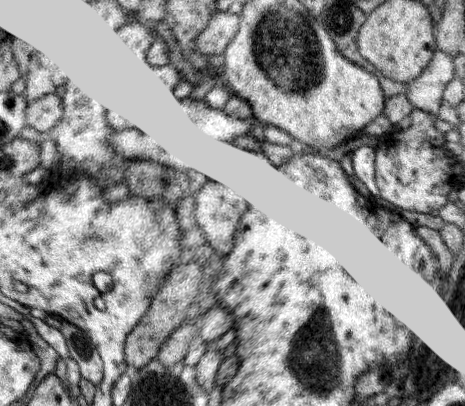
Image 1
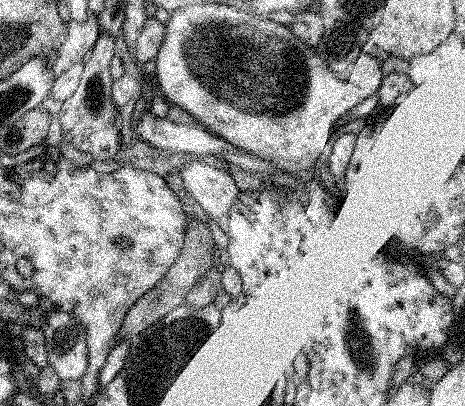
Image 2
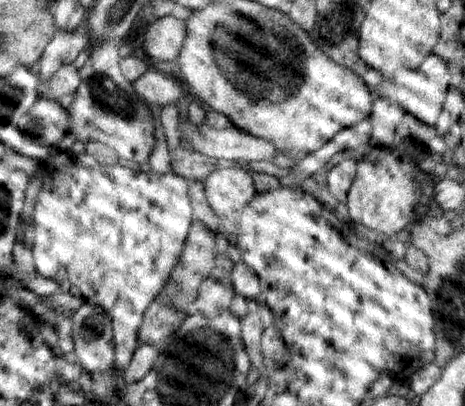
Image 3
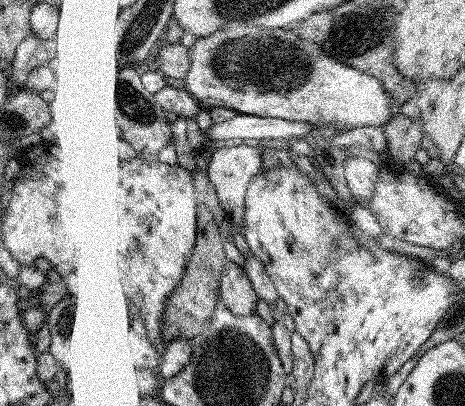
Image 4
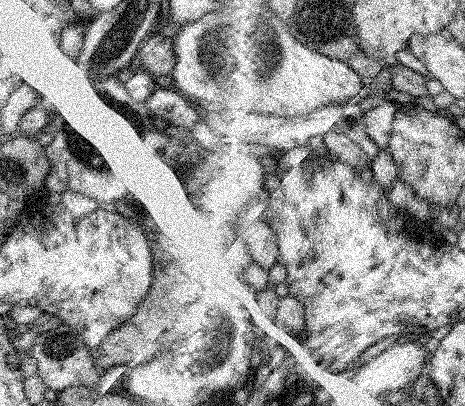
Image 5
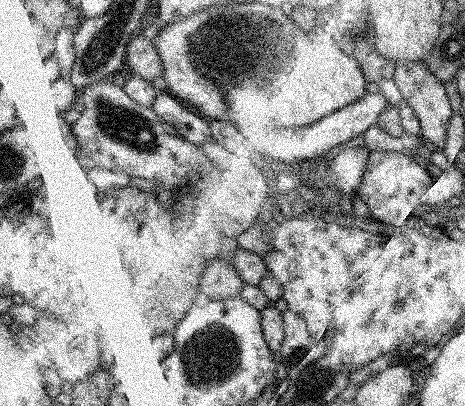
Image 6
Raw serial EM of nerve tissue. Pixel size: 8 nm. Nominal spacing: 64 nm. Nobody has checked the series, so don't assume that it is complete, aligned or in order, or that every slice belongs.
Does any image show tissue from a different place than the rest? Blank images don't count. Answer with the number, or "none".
none

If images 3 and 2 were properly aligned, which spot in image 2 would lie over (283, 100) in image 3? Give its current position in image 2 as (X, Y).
(276, 110)

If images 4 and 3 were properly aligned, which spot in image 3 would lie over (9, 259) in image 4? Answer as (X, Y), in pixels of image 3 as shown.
(31, 269)

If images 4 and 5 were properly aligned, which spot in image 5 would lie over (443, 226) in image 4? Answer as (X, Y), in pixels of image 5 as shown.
(456, 159)

